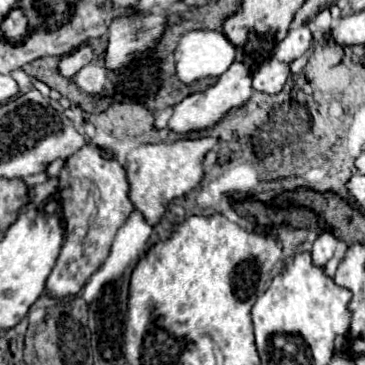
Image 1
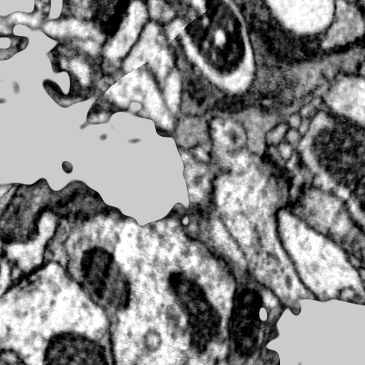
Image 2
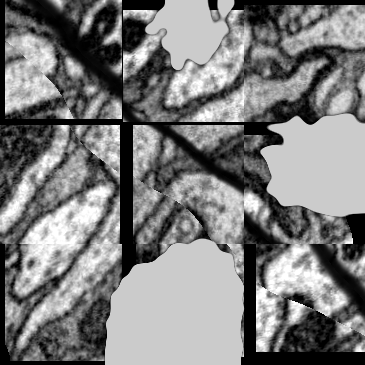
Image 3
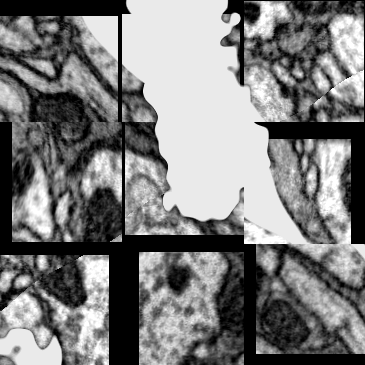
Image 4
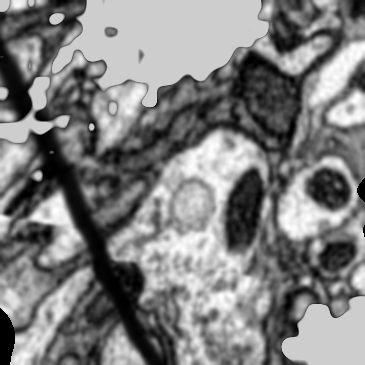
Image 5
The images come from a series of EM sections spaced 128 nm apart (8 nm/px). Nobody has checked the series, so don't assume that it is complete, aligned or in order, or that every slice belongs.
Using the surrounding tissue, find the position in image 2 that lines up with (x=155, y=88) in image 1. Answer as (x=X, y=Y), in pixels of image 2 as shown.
(x=194, y=102)

